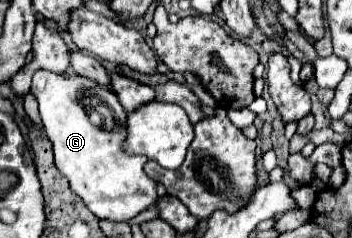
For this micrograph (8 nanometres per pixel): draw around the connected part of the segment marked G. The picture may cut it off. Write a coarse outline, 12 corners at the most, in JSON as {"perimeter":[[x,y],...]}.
{"perimeter":[[38,70],[56,168],[92,214],[156,202],[148,158],[120,150],[126,110],[86,76]]}

